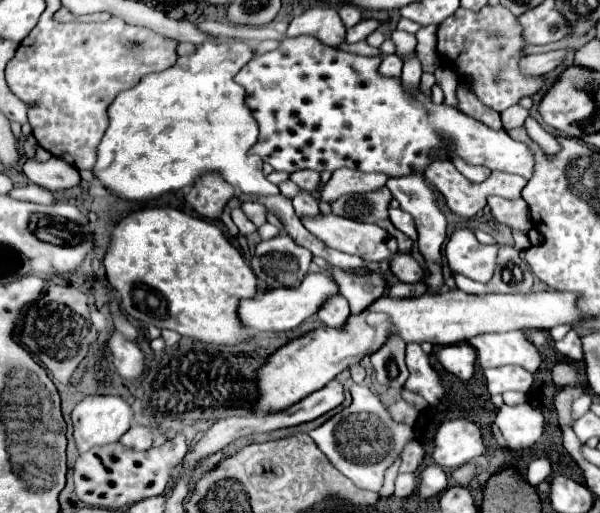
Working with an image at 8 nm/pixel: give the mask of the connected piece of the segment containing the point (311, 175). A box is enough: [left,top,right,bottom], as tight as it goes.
[289,170,319,192]

